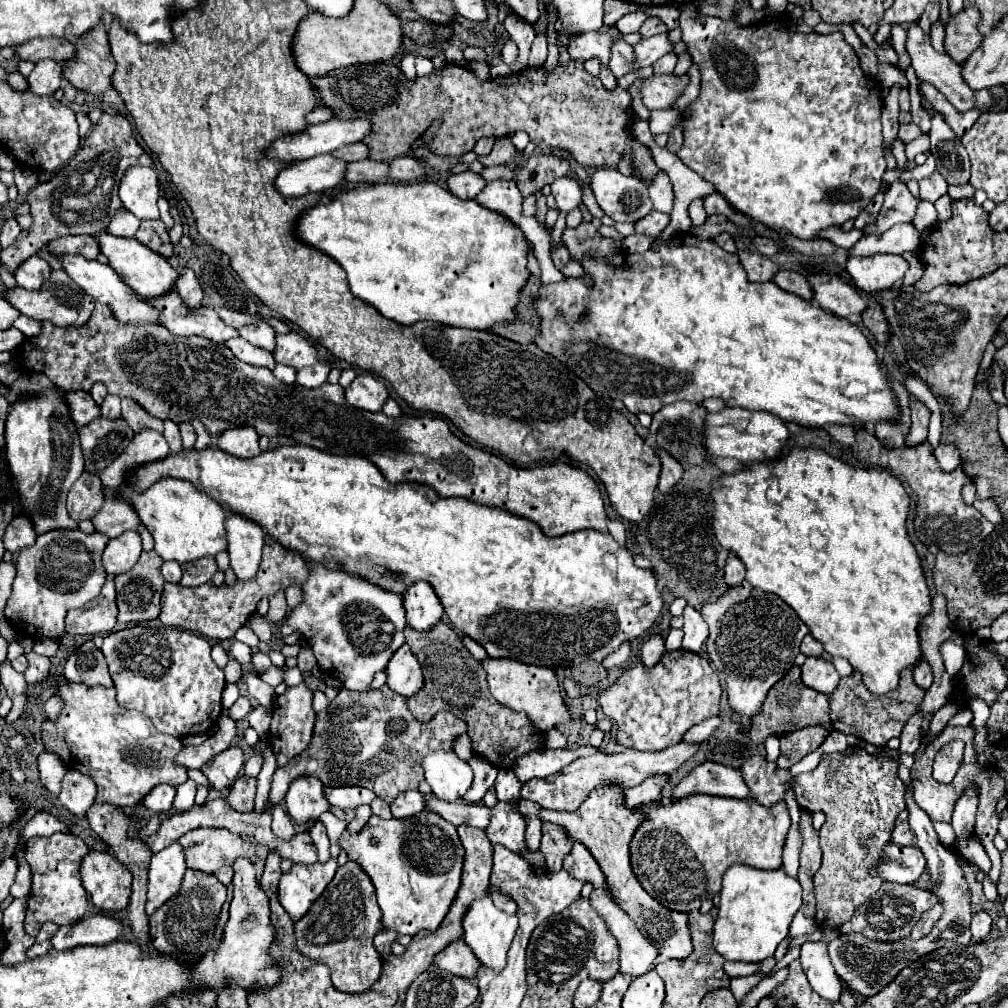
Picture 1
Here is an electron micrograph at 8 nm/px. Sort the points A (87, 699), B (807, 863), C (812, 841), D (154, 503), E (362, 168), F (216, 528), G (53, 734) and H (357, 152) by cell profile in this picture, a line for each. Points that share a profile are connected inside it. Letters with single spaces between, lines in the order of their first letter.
A G
B C
D F
E
H

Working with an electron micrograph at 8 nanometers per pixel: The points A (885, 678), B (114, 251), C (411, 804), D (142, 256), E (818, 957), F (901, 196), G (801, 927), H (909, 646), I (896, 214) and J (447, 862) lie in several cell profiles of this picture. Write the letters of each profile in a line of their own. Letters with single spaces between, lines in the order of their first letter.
A H
B D
C
E
F I
G
J

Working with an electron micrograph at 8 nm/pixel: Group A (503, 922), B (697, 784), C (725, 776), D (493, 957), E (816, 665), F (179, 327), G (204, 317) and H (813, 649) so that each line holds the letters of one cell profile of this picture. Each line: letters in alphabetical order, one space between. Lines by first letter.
A D
B C
E
F G
H

